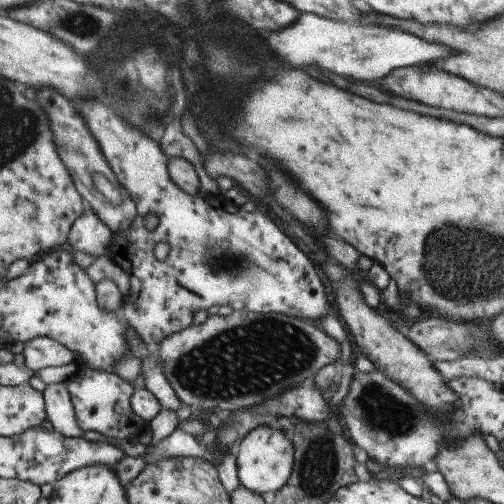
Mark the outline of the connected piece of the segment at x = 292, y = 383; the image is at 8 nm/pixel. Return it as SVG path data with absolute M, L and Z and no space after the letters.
M232 312L230 316L210 315L200 325L192 324L182 332L166 336L154 347L154 351L182 404L205 417L223 412L239 413L290 388L310 384L324 364L330 364L340 356L338 342L324 334L318 326L304 320L294 320L290 316L262 316L252 312Z

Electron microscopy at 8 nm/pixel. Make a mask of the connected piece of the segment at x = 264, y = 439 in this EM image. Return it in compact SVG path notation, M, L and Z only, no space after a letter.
M276 424L260 425L238 441L238 478L246 490L262 495L280 490L286 484L294 466L294 442L287 439L284 433Z

